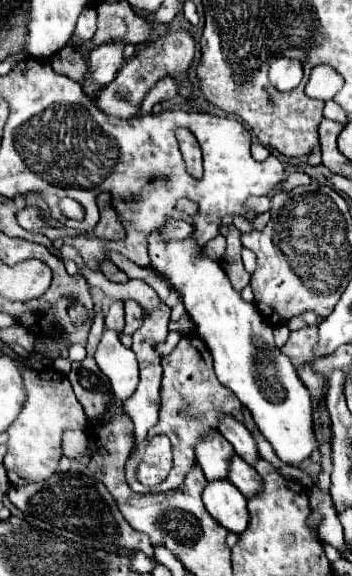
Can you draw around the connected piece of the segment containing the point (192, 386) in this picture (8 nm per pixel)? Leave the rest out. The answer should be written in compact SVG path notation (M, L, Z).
M183 337L173 353L161 359L163 363L163 381L161 381L161 409L159 409L159 423L149 431L149 437L155 435L167 435L173 445L173 469L169 477L159 483L157 487L149 491L169 491L183 483L183 477L195 463L195 445L197 439L205 437L211 429L217 429L217 415L229 413L243 419L241 413L241 401L229 391L227 387L221 387L213 373L213 357L205 343L199 337Z

